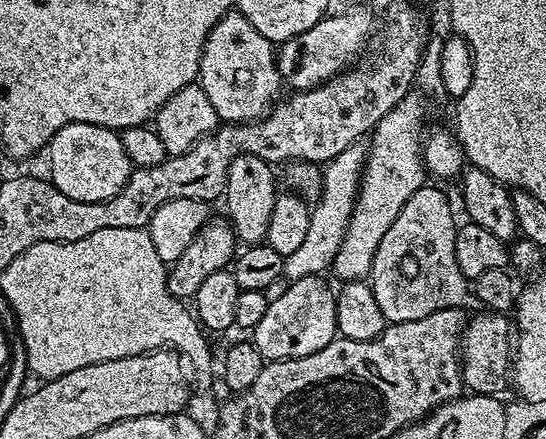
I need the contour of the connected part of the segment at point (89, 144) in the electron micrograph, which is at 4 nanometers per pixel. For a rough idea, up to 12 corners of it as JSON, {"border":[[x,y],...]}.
{"border":[[89,122],[47,145],[51,183],[105,202],[133,171],[122,135]]}

